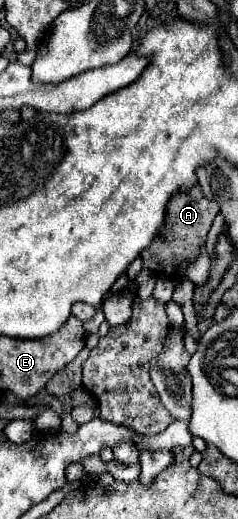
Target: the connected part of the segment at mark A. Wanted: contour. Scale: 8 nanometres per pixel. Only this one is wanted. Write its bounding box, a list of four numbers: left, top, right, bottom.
[141,187,219,281]

